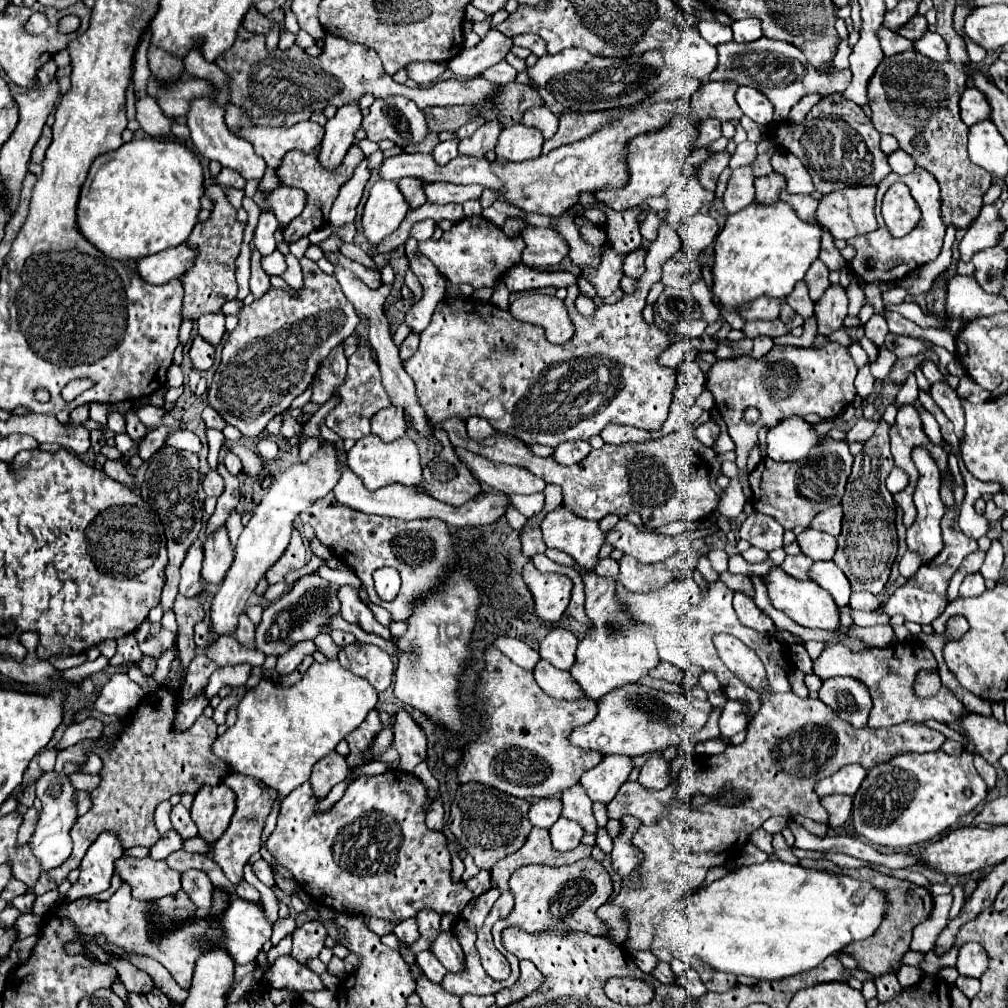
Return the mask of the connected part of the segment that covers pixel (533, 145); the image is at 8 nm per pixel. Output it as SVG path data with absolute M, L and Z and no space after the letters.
M520 123L502 129L494 151L498 157L506 157L508 161L526 161L526 159L540 157L542 143L544 137L536 127L524 127Z

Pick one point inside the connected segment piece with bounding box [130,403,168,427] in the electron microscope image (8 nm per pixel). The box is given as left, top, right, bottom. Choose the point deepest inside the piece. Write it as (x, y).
(149, 415)

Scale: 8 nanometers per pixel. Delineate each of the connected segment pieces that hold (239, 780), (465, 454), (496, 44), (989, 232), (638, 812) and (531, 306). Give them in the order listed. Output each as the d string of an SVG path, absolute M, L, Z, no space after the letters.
M234 771L224 777L224 785L228 785L236 793L236 811L232 815L232 821L230 821L226 833L214 843L212 859L216 859L216 863L222 867L224 875L236 885L244 875L244 865L250 859L250 855L260 851L262 831L264 831L266 819L272 811L272 805L278 801L278 793L260 785L256 779L234 773Z
M456 447L454 451L456 451L458 459L472 471L472 475L478 481L486 483L490 489L494 489L498 493L504 493L504 495L538 493L538 491L544 491L544 487L546 487L546 483L540 477L532 475L526 469L512 467L512 465L496 465L462 447Z
M501 9L492 16L491 27L480 43L472 49L460 51L454 59L448 61L448 69L460 77L482 75L484 69L496 65L512 47L512 39L496 30L496 26L506 20L509 13Z
M998 199L992 205L982 207L980 215L968 227L966 235L962 237L962 241L958 245L962 261L970 261L974 253L996 245L996 239L1000 239L1000 231L1004 231L1004 227L1000 227L1000 219L998 219L1000 207L1002 207L1002 199Z
M678 779L660 791L648 791L638 781L626 781L608 803L608 817L622 819L624 815L634 815L646 825L654 825L666 811L676 807L676 789Z
M526 293L512 301L508 311L516 321L542 327L550 343L564 343L574 335L574 325L566 313L564 301L554 295Z

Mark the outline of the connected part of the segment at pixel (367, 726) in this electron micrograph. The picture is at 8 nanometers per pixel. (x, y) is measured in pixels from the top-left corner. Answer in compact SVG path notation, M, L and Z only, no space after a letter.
M372 709L368 713L368 717L352 731L352 735L346 737L346 741L350 745L350 755L348 755L350 767L362 763L362 753L372 745L372 735L376 735L376 731L380 731L380 727L382 727L380 713L376 709Z

